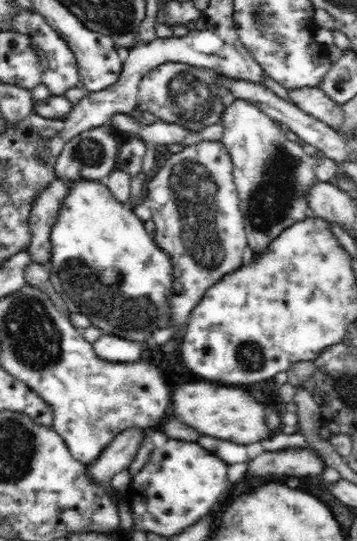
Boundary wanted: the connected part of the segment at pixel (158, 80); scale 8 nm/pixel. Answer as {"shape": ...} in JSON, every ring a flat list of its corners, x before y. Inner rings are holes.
{"shape":[[167,61,142,75,138,85,139,107,152,113,161,122,178,123,189,130,201,131,211,123,218,123,224,112,219,88,214,83,218,74,203,67]]}

